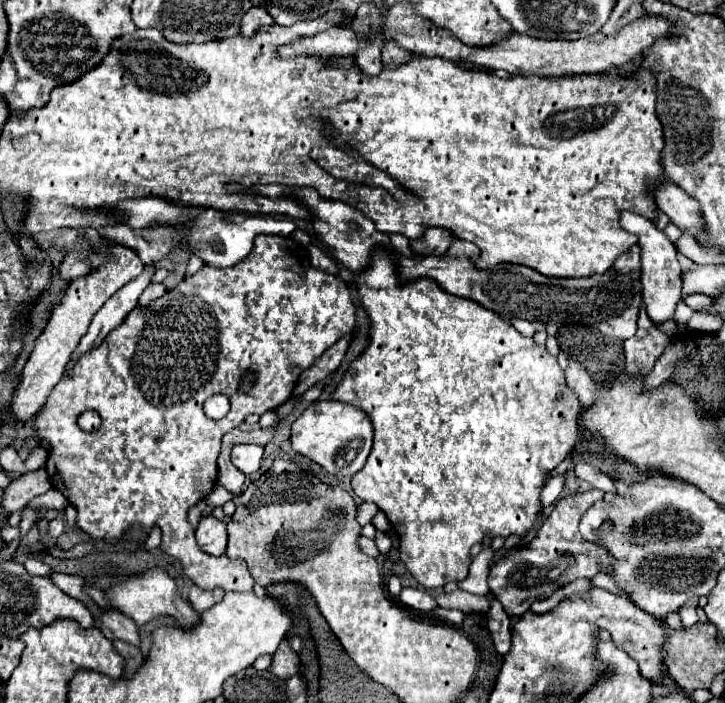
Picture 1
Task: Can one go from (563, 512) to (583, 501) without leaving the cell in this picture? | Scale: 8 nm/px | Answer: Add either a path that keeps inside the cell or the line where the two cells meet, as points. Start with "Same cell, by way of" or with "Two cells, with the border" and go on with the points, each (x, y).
Same cell, by way of (570, 502)

